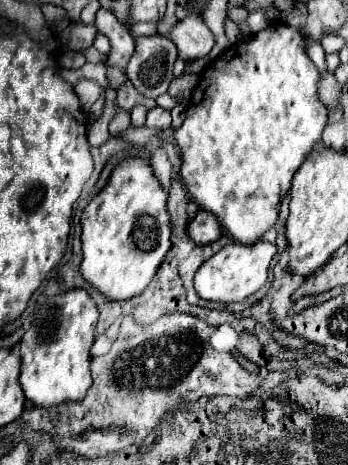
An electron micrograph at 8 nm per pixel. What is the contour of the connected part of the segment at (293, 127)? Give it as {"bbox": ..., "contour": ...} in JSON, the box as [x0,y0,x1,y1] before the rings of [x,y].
{"bbox":[174,22,328,246],"contour":[[[270,22],[260,34],[238,40],[220,54],[194,90],[182,126],[174,130],[182,154],[180,178],[188,194],[220,220],[226,234],[244,246],[262,240],[276,224],[280,200],[286,194],[282,186],[290,186],[294,172],[302,166],[312,146],[322,142],[328,112],[318,100],[318,84],[320,76],[306,54],[306,40],[300,30],[284,22]]]}

